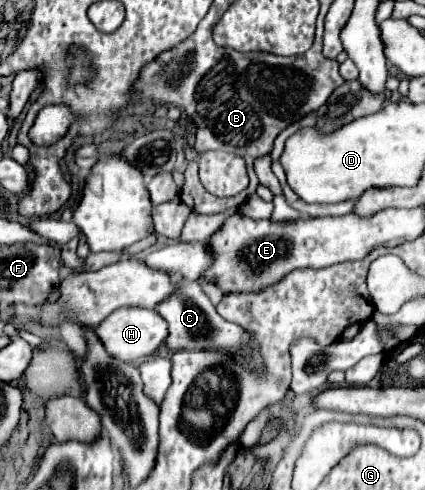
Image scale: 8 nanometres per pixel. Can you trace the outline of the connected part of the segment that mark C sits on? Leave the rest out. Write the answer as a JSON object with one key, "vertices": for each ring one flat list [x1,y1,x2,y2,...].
{"vertices":[[182,281,180,289,172,293,166,301,162,301,156,311,168,321,168,339,166,345,176,351,176,349,188,349,188,351,226,351,236,355,240,349,246,349,246,339,248,333,244,333,238,325,232,325,224,321,218,313,216,307,210,303,210,299,202,293,200,285,196,281]]}

